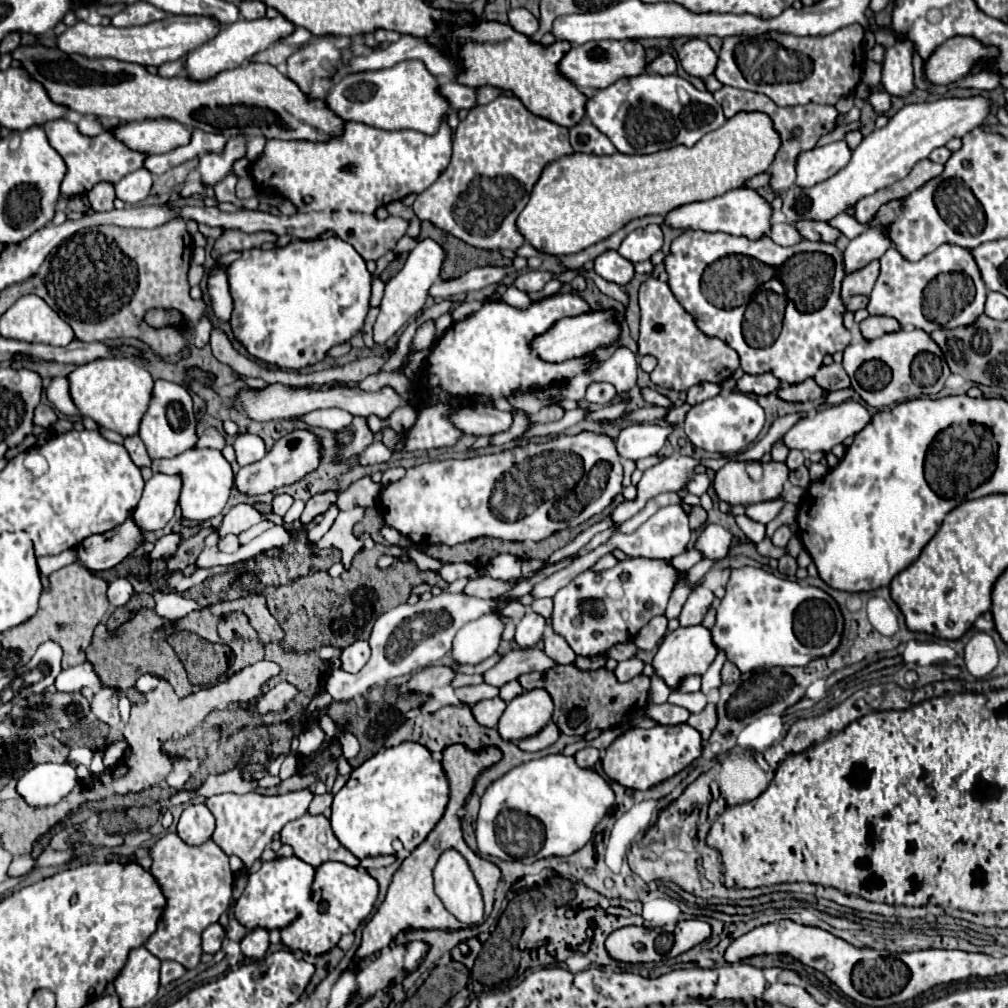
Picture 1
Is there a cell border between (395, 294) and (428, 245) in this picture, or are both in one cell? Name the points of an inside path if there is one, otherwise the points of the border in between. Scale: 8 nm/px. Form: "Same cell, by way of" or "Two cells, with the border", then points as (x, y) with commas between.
Same cell, by way of (415, 257)

